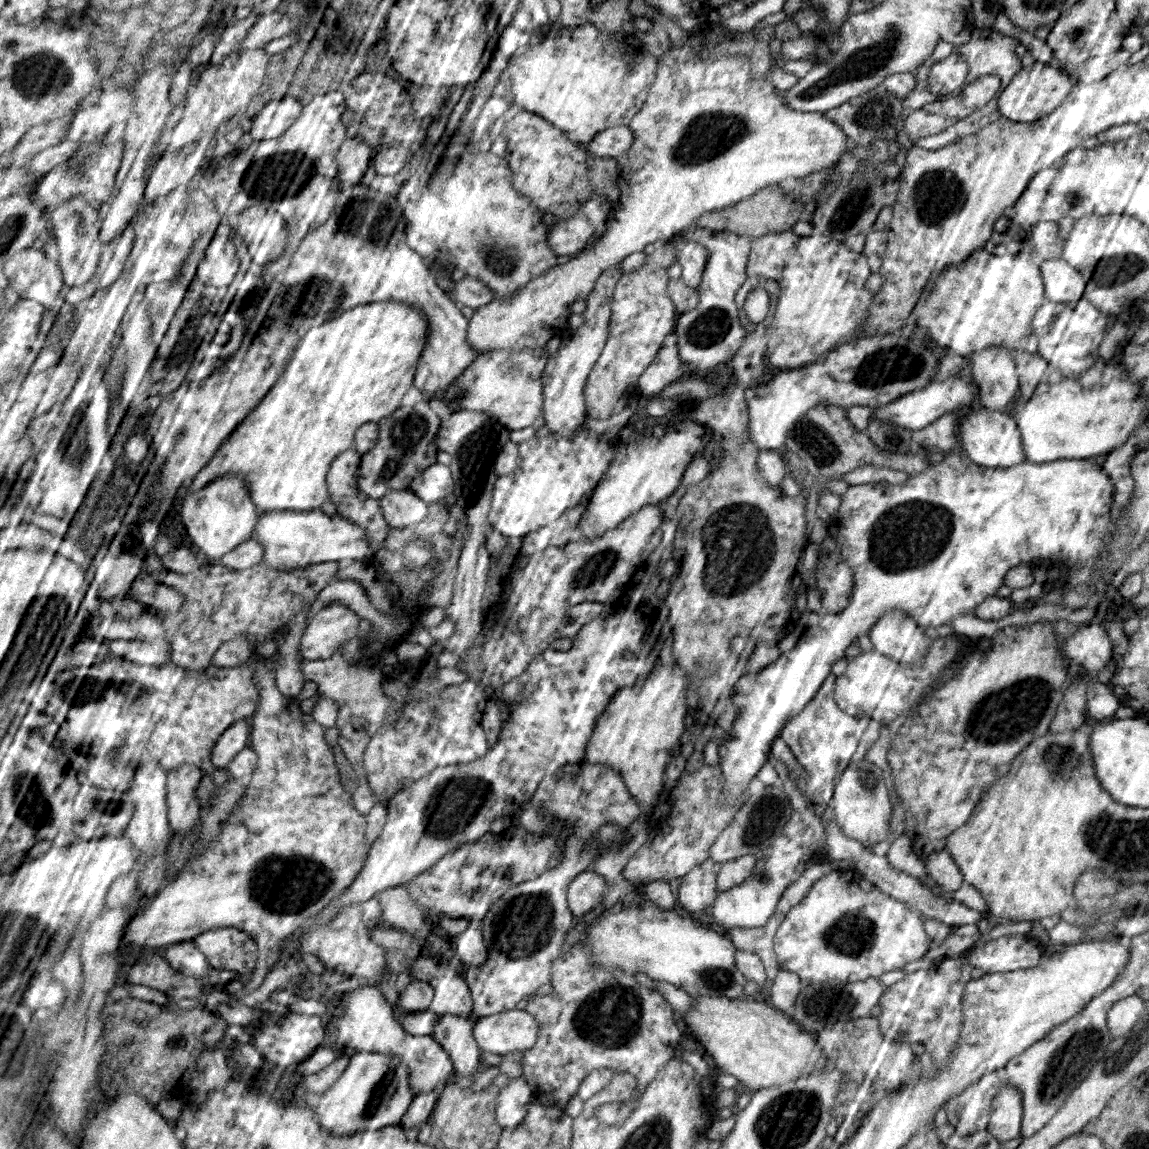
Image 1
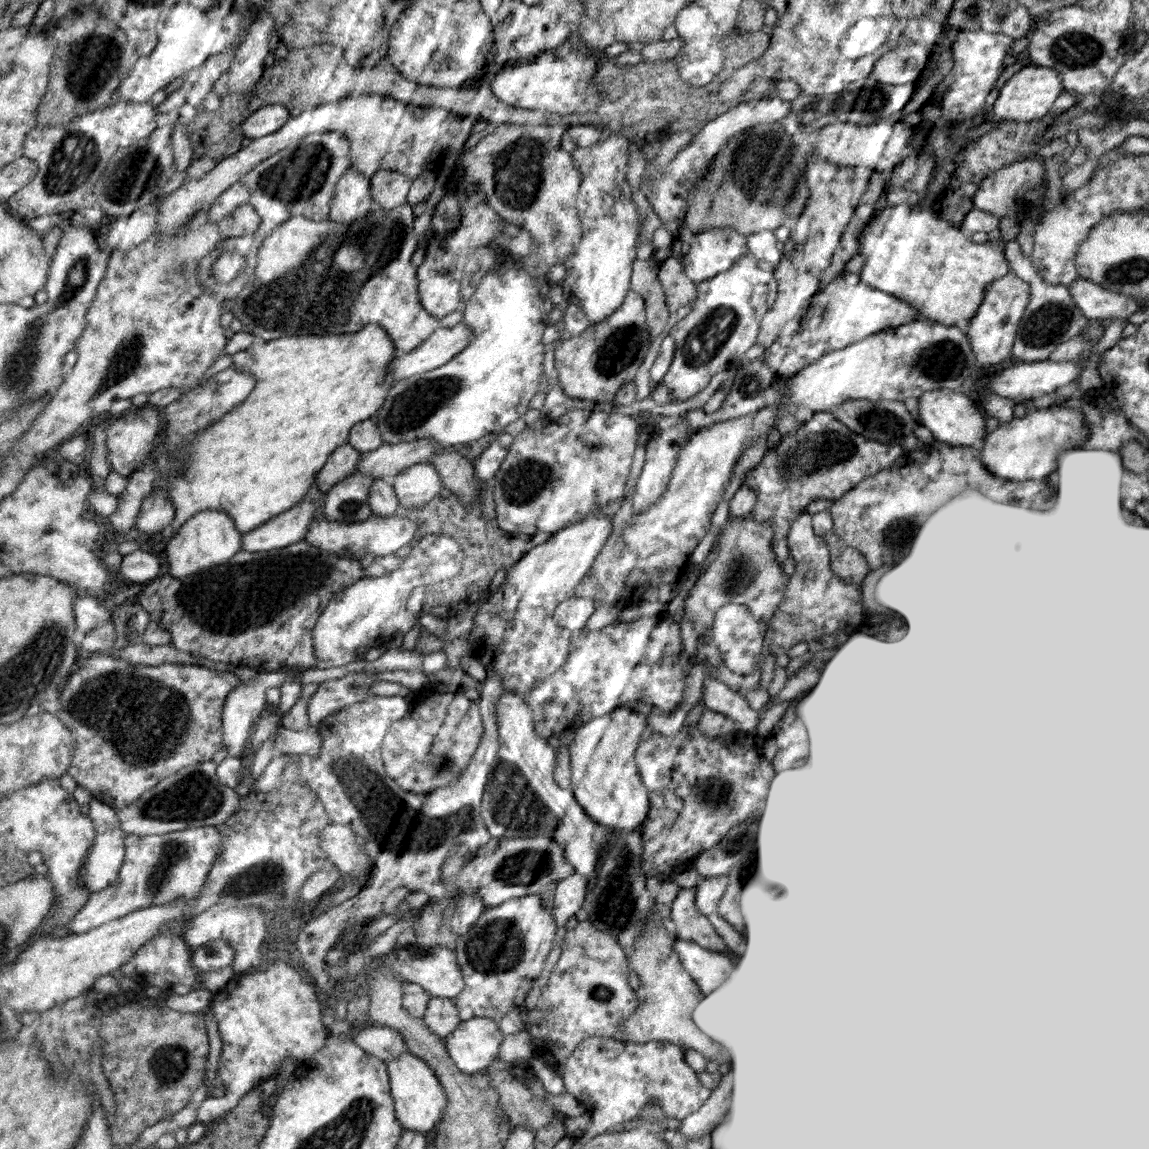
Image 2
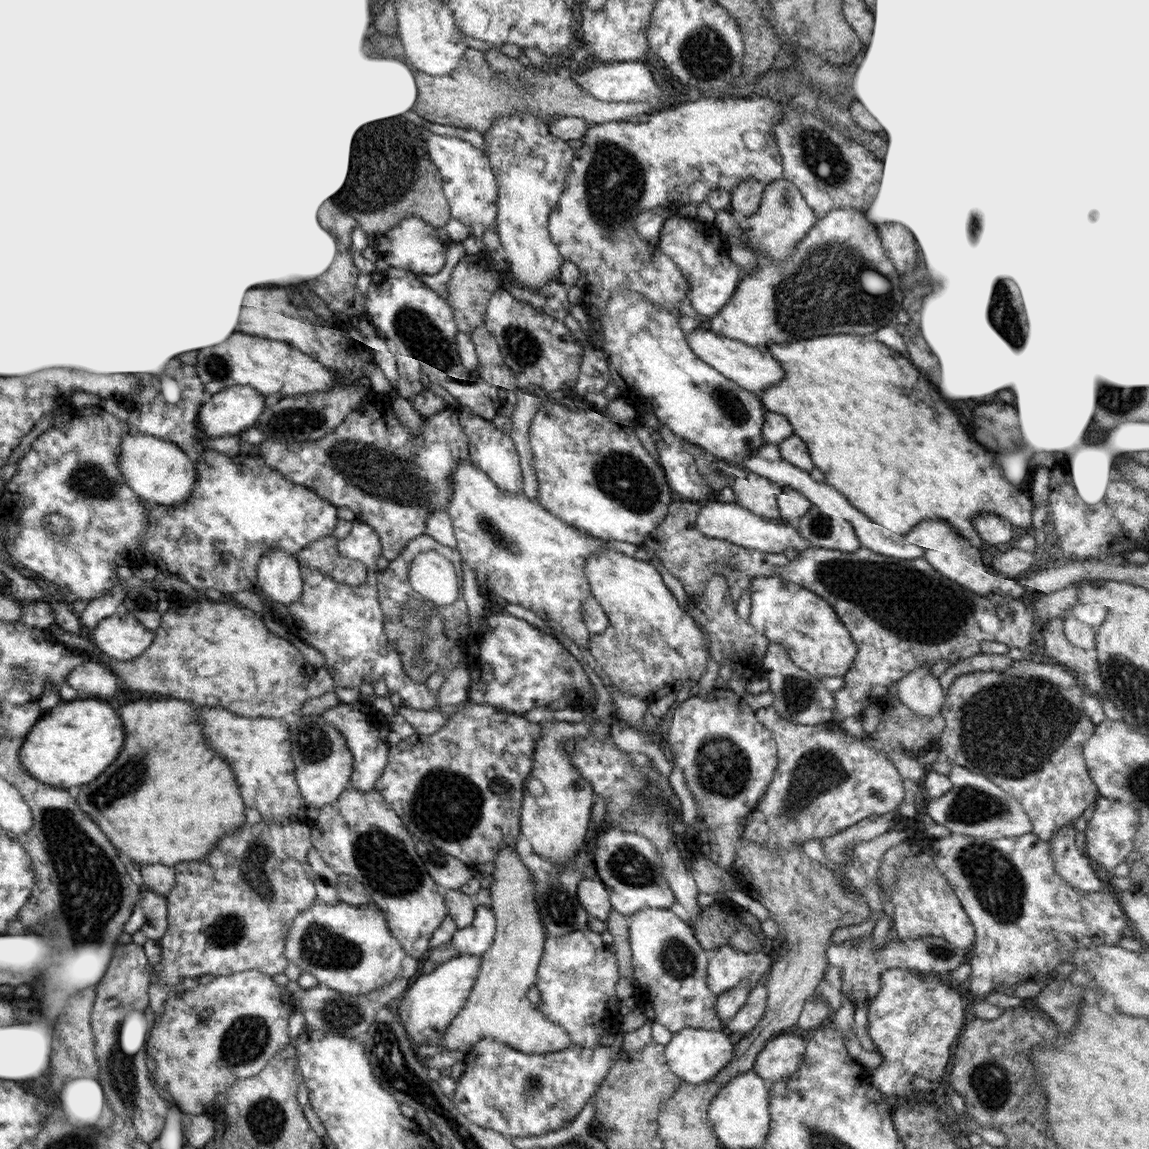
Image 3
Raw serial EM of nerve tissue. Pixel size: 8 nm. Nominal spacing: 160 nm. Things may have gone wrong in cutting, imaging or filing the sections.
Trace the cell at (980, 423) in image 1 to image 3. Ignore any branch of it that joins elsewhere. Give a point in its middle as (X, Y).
(231, 411)

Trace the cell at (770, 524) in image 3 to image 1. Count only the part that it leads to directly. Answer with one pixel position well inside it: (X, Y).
(300, 539)

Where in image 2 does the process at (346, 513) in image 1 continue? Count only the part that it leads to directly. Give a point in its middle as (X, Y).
(342, 463)

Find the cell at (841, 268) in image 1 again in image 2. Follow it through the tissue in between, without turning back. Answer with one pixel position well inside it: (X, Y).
(846, 310)

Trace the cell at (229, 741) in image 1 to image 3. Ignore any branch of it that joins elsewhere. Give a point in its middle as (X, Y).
(923, 694)

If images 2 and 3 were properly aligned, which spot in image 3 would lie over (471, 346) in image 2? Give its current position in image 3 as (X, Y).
(662, 341)

